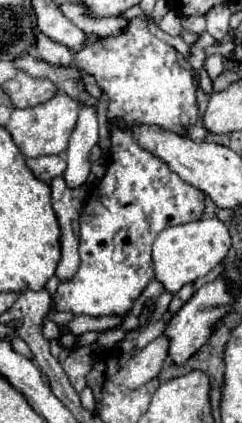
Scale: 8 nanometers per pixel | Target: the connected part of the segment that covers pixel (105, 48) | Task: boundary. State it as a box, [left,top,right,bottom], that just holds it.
[52,18,204,316]

